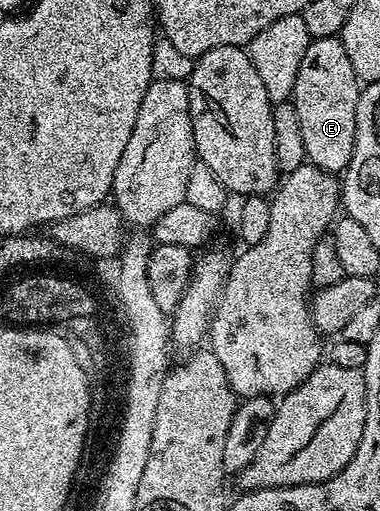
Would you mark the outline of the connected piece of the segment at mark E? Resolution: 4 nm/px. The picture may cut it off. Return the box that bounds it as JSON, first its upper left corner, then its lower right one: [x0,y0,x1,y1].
[291,36,361,175]

